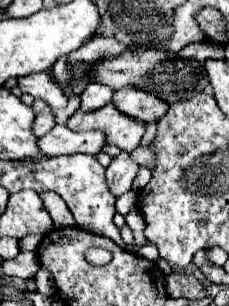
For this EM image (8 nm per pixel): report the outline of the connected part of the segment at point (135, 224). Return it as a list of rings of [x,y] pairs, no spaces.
[[[133,206],[133,210],[131,210],[129,214],[125,214],[125,222],[127,222],[127,226],[133,230],[133,236],[135,236],[135,250],[141,248],[141,246],[147,242],[147,238],[145,238],[145,234],[143,234],[145,222],[143,222],[143,216],[141,216],[141,212],[139,212],[137,206]]]

